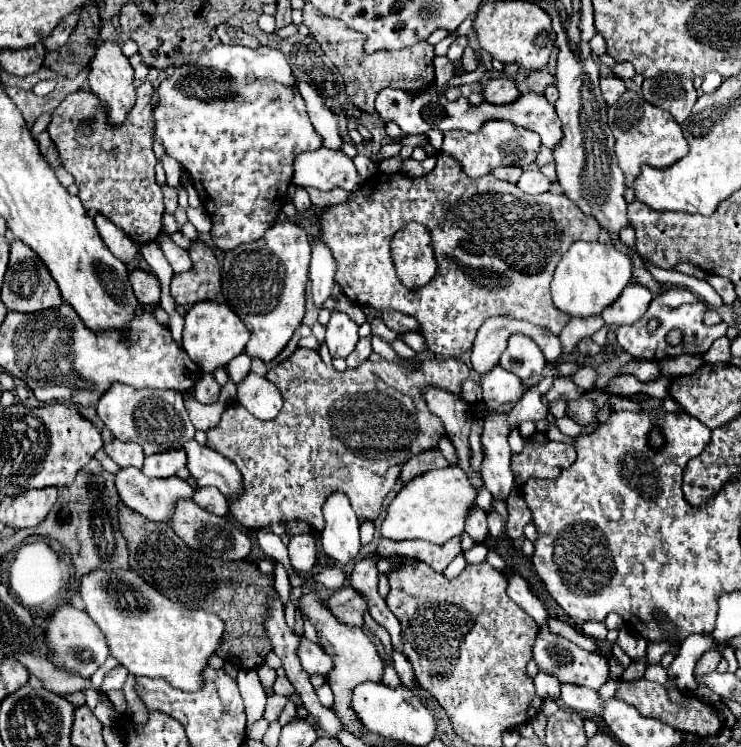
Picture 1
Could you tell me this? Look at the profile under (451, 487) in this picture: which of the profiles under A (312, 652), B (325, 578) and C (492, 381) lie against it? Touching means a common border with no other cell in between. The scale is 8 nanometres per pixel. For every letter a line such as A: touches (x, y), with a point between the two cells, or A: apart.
A: apart
B: apart
C: apart

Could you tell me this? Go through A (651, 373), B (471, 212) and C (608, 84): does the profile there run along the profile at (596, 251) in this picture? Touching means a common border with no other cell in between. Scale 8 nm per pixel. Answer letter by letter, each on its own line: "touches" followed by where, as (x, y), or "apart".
A: apart
B: touches (553, 275)
C: apart

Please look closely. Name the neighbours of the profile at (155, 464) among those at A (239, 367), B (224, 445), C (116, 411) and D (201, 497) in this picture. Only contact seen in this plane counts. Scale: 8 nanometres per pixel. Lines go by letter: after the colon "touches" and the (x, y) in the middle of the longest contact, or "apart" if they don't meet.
A: apart
B: apart
C: touches (164, 451)
D: apart

